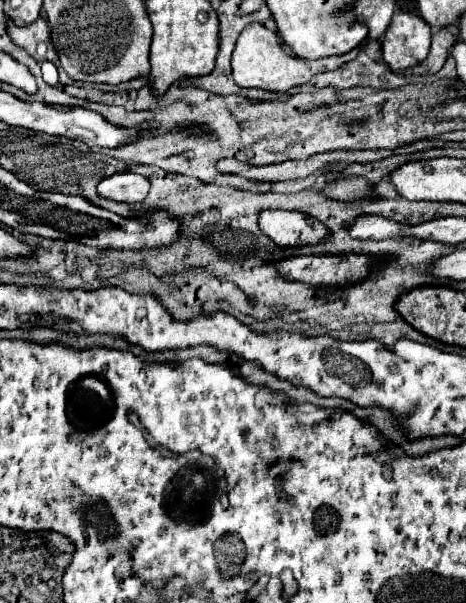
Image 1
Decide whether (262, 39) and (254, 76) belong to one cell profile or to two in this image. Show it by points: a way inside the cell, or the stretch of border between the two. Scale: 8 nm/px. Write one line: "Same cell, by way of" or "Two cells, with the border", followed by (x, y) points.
Same cell, by way of (256, 58)

